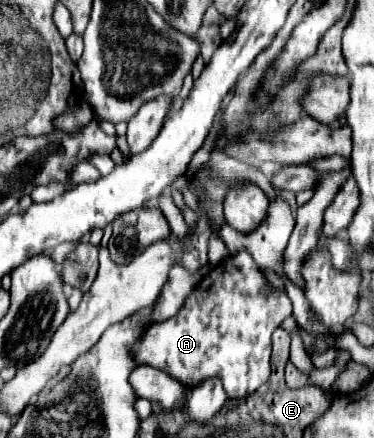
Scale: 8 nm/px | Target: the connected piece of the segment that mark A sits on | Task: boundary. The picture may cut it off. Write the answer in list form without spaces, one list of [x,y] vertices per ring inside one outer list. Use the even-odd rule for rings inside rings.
[[[240,250],[238,254],[232,254],[224,262],[214,266],[204,276],[204,280],[186,298],[184,308],[174,318],[164,320],[160,324],[152,324],[142,342],[134,346],[134,354],[140,364],[146,362],[146,366],[164,370],[190,388],[198,386],[198,382],[206,378],[218,376],[222,378],[224,390],[230,400],[246,398],[270,378],[270,336],[288,316],[292,316],[292,300],[288,298],[288,294],[268,282],[268,278],[262,274],[248,250]]]

